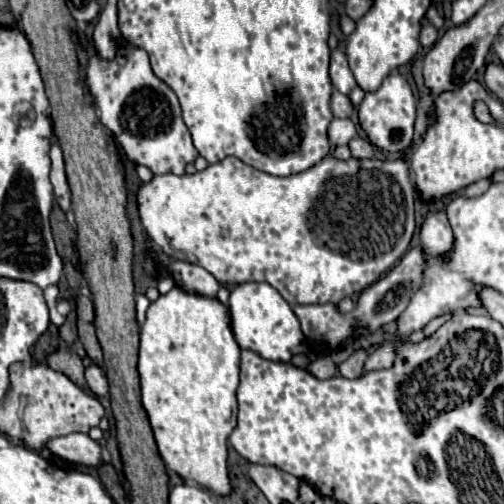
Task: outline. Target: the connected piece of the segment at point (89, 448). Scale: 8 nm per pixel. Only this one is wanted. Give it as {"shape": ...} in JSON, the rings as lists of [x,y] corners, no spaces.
{"shape":[[[69,434],[61,438],[51,438],[47,440],[45,448],[49,448],[51,454],[75,464],[85,464],[85,466],[101,464],[101,448],[87,434]]]}

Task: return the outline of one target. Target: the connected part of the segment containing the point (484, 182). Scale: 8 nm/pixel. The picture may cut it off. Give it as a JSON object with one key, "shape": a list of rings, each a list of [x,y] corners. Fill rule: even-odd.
{"shape":[[[482,179],[480,181],[477,181],[471,185],[469,185],[467,188],[464,189],[464,194],[468,198],[473,198],[475,196],[478,196],[480,194],[483,194],[491,185],[489,179]]]}

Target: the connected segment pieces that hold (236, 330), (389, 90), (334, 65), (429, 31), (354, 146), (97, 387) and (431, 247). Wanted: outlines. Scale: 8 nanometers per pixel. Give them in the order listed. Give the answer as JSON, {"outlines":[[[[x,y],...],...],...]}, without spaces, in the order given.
{"outlines":[[[[245,282],[233,286],[229,296],[229,312],[235,340],[243,350],[251,350],[261,358],[273,362],[289,362],[295,354],[310,351],[291,306],[267,282]]],[[[389,74],[379,92],[367,92],[359,106],[359,124],[365,130],[371,144],[385,152],[403,152],[413,142],[413,126],[417,118],[417,100],[405,76]]],[[[333,50],[331,52],[331,68],[329,68],[329,76],[331,76],[331,82],[333,86],[343,92],[343,94],[349,94],[357,82],[355,82],[355,76],[347,64],[347,56],[345,52],[341,50]]],[[[423,26],[421,30],[421,46],[423,48],[431,48],[437,40],[437,30],[433,26]]],[[[359,136],[353,138],[353,140],[349,142],[349,148],[351,148],[353,156],[359,158],[359,160],[363,160],[363,158],[371,158],[371,156],[373,156],[373,146],[371,146],[367,140],[359,138]]],[[[91,364],[87,370],[85,370],[85,378],[87,378],[87,386],[89,390],[95,394],[95,396],[107,396],[109,394],[109,382],[107,382],[107,376],[103,374],[103,370],[95,364]]],[[[427,212],[421,224],[419,238],[423,248],[429,250],[429,254],[433,256],[447,254],[453,244],[453,232],[447,222],[447,216],[443,212]]]]}

